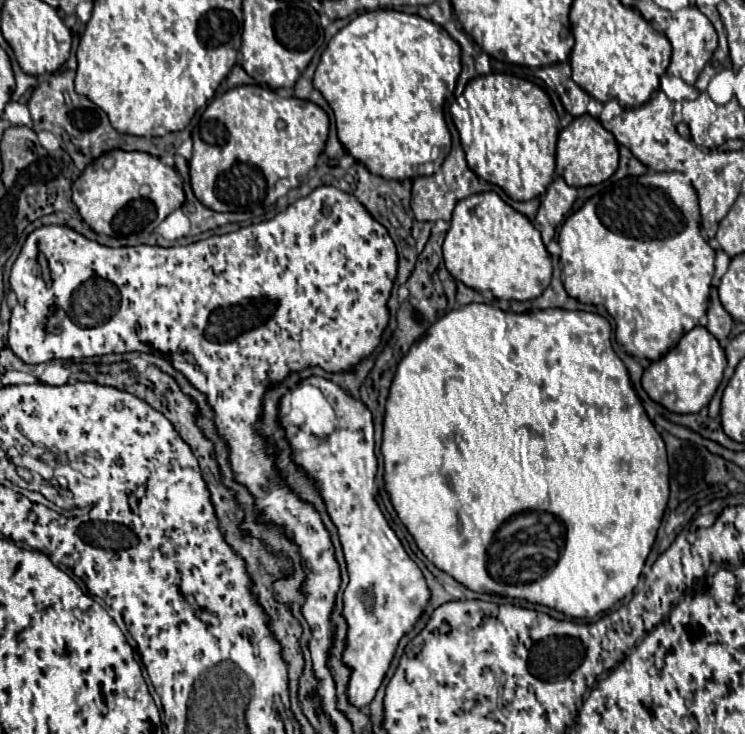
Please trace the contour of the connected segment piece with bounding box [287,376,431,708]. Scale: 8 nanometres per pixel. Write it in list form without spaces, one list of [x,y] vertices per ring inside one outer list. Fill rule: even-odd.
[[[319,376],[300,381],[297,388],[288,393],[290,406],[287,420],[299,428],[297,436],[289,436],[289,444],[295,452],[303,450],[295,460],[305,468],[307,476],[317,482],[329,516],[339,528],[339,538],[347,560],[349,584],[343,594],[343,614],[349,622],[349,634],[343,662],[351,668],[347,694],[355,706],[365,708],[375,698],[375,692],[381,686],[385,672],[389,670],[399,640],[415,628],[421,614],[427,610],[431,592],[423,572],[409,558],[373,498],[377,458],[373,452],[371,412],[365,408],[365,404],[347,396],[333,380]]]

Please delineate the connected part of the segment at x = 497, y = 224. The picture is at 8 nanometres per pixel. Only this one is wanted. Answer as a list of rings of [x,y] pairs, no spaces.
[[[481,192],[473,194],[469,198],[463,198],[457,202],[453,210],[451,228],[445,234],[443,242],[443,258],[445,266],[451,272],[455,280],[461,280],[465,286],[479,290],[479,292],[491,292],[497,300],[531,300],[537,298],[551,282],[551,260],[549,254],[541,242],[541,234],[537,228],[529,222],[527,216],[513,210],[509,204],[505,204],[497,192]]]

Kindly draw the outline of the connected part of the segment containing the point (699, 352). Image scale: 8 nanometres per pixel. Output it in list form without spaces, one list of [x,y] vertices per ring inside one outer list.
[[[695,326],[691,332],[681,336],[679,344],[669,354],[653,362],[649,366],[649,372],[645,370],[643,388],[647,392],[647,386],[649,386],[649,396],[671,412],[677,412],[677,414],[699,412],[713,398],[723,378],[725,364],[727,364],[725,352],[719,346],[717,338],[711,336],[703,326]]]

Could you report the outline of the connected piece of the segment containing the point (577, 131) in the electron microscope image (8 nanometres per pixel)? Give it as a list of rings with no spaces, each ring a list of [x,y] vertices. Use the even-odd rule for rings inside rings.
[[[589,114],[575,118],[557,140],[557,174],[565,178],[569,186],[591,186],[607,180],[619,162],[619,144],[611,132],[607,132],[601,122]]]

